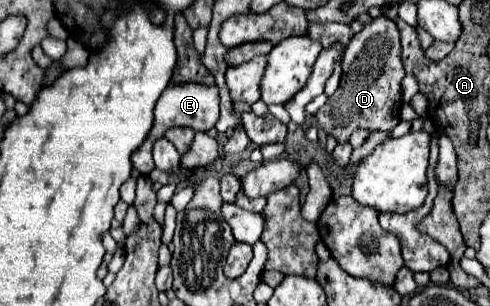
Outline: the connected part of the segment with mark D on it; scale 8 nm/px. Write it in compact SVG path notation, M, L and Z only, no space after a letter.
M386 16L374 18L370 24L364 24L364 28L358 34L352 36L342 56L342 84L332 96L328 96L326 104L314 116L318 126L328 136L334 136L338 144L348 142L350 134L358 128L390 132L390 128L394 128L400 122L400 82L404 78L400 54L402 48L398 26Z

